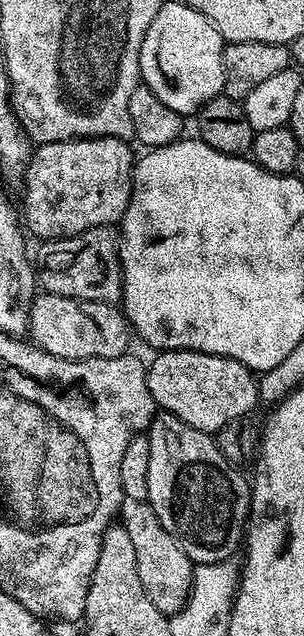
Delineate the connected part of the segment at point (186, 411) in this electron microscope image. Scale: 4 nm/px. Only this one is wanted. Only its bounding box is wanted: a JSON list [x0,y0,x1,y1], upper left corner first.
[146,349,259,435]

